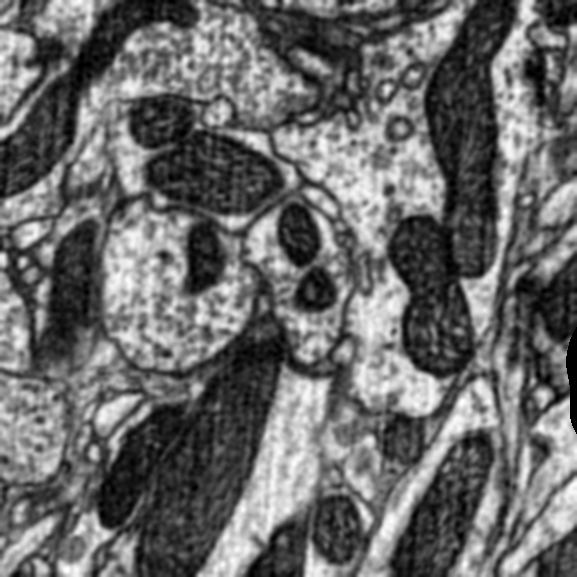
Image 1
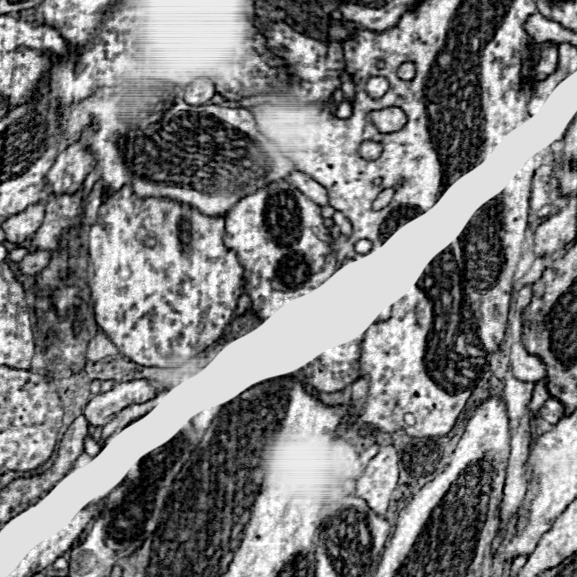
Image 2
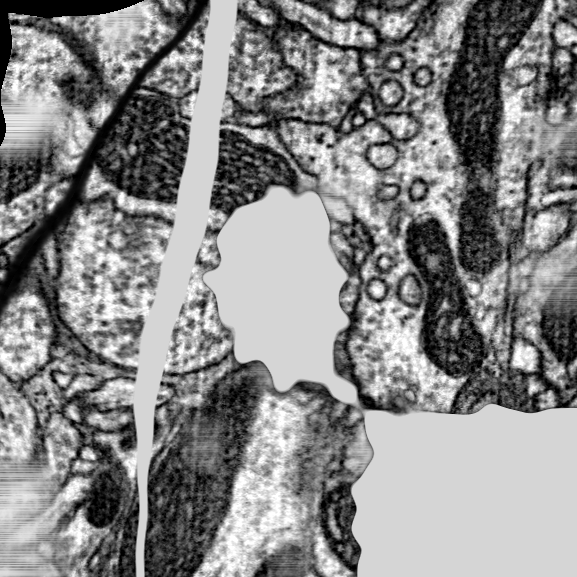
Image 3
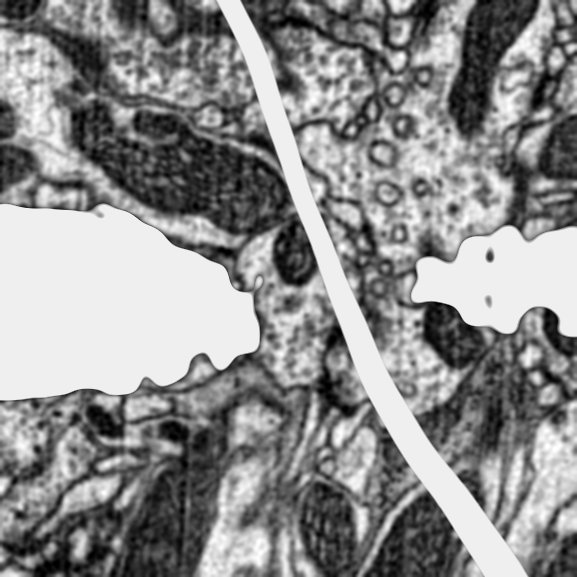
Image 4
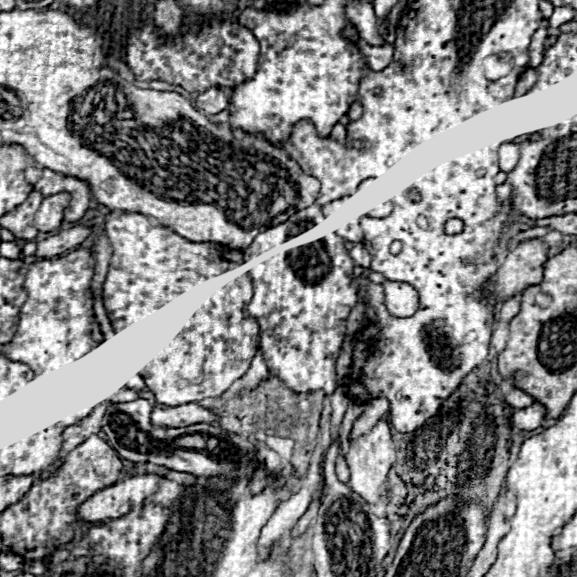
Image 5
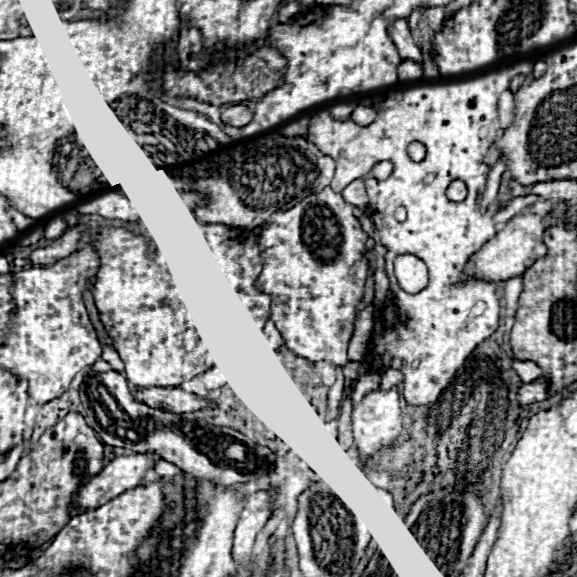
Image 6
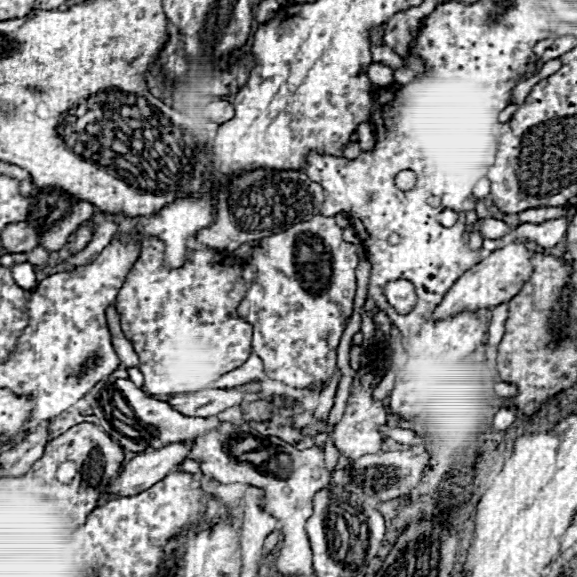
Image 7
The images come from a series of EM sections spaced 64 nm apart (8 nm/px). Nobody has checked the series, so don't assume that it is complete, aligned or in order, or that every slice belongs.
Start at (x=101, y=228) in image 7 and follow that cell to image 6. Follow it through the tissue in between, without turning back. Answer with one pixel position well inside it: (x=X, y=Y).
(x=67, y=244)

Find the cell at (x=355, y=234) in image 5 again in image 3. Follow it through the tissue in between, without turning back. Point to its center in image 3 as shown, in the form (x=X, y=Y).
(x=339, y=211)

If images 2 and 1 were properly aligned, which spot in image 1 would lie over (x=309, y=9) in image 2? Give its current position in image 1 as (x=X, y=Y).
(x=320, y=22)

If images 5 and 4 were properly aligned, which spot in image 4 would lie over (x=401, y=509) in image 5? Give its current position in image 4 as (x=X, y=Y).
(x=383, y=500)

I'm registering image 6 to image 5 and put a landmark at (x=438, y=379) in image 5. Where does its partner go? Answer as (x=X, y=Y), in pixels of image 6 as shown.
(x=451, y=354)

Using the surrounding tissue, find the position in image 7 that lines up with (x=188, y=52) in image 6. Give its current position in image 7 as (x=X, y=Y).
(x=173, y=46)

